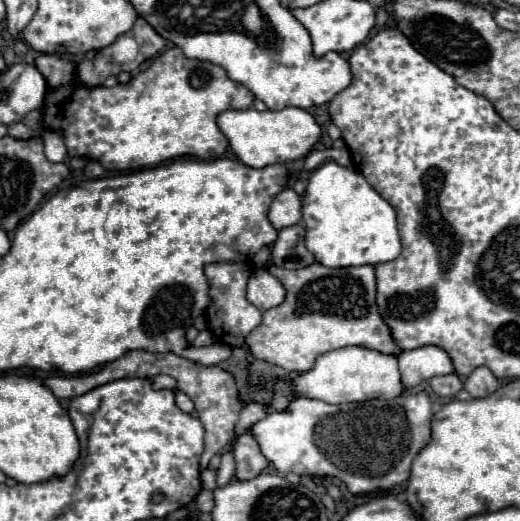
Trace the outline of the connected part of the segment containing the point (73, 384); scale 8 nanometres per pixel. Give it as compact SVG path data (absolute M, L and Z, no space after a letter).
M130 350L122 358L106 364L98 372L78 374L78 376L48 376L48 378L42 378L42 380L44 380L44 386L48 386L58 400L70 400L70 398L86 394L86 392L90 392L90 390L94 390L102 384L108 384L112 380L130 378L130 376L154 378L156 374L174 376L178 380L178 390L186 392L194 400L198 418L200 418L200 422L204 424L204 430L206 430L204 452L202 452L202 458L200 458L200 468L204 470L208 466L210 458L214 454L222 452L230 444L230 440L234 436L234 424L238 420L238 414L246 406L240 398L234 376L230 372L222 370L220 366L202 366L202 364L196 364L196 362L186 360L182 356L176 356L176 354L152 354L152 352L146 352L146 350Z

